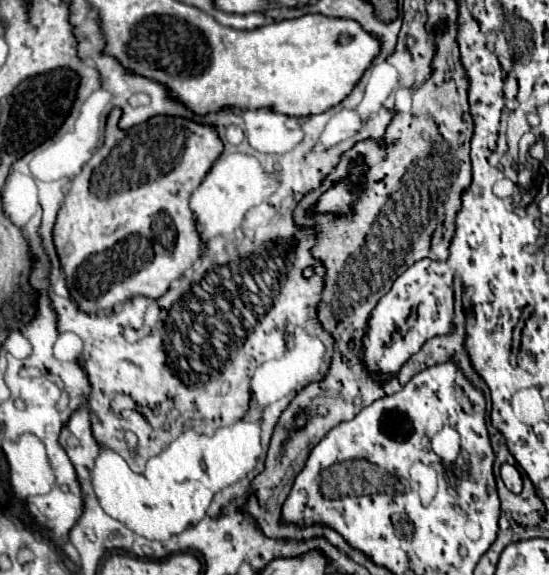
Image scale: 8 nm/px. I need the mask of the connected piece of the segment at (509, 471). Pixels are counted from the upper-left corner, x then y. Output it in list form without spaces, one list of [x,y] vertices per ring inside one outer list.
[[[503,464],[503,466],[501,466],[501,478],[503,478],[505,486],[507,486],[513,494],[519,494],[519,492],[523,490],[523,478],[521,478],[521,472],[517,470],[517,466]]]

